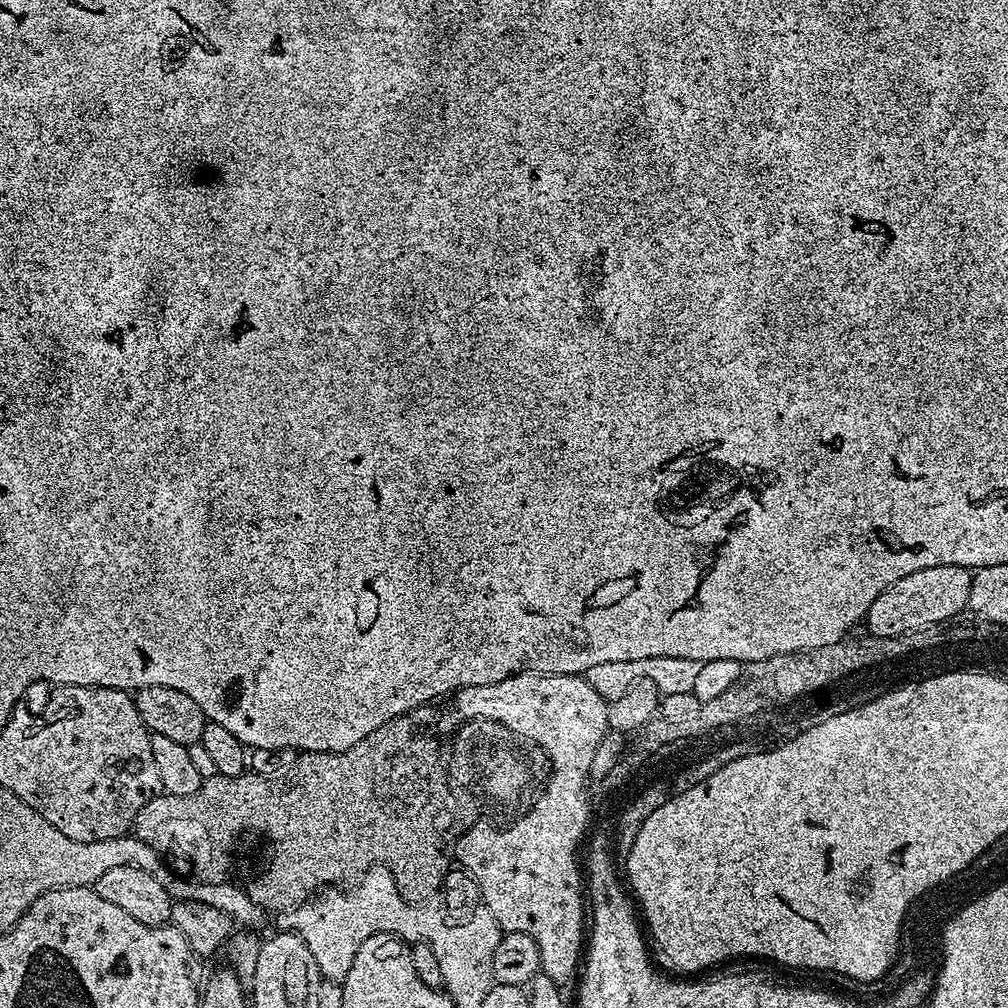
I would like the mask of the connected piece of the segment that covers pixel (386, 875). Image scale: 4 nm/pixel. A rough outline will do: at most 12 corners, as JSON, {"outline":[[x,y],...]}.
{"outline":[[387,868],[279,913],[321,977],[342,982],[371,936],[417,939]]}

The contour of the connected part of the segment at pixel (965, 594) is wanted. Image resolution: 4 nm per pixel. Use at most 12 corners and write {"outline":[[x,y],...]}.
{"outline":[[930,566],[874,598],[867,635],[955,621],[972,572]]}

